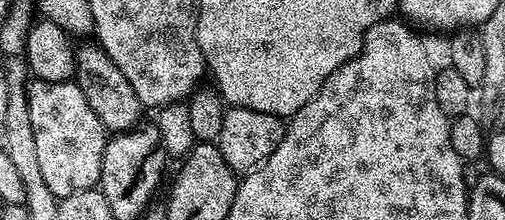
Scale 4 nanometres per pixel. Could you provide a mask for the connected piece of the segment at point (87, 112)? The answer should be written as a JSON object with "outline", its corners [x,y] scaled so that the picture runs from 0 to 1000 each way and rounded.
{"outline":[[[65,359],[55,391],[55,495],[75,759],[91,845],[113,900],[188,859],[198,827],[210,586],[194,555],[194,518],[178,500],[178,464],[170,464],[170,427],[162,427],[156,382]]]}

